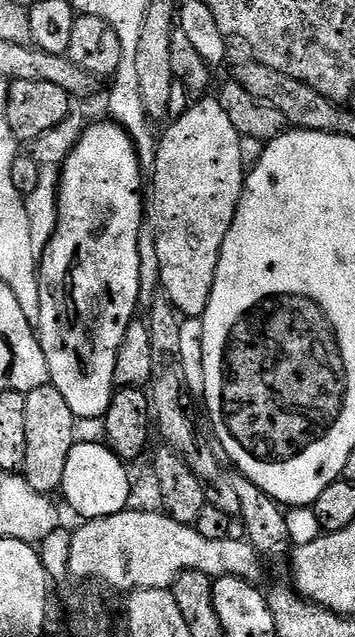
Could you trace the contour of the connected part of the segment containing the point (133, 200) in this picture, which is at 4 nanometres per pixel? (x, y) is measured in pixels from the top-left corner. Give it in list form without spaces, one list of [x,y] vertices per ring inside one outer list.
[[[115,122],[108,124],[89,123],[80,136],[79,142],[74,146],[74,150],[66,157],[62,165],[62,171],[58,176],[58,211],[56,214],[56,233],[52,236],[52,241],[48,243],[42,259],[39,261],[40,270],[40,322],[38,325],[38,335],[42,354],[46,354],[48,363],[48,379],[56,387],[58,394],[66,398],[70,410],[76,415],[77,421],[84,420],[99,421],[107,412],[114,389],[116,379],[114,378],[114,366],[118,362],[118,350],[122,346],[122,338],[126,338],[126,330],[134,322],[132,316],[136,312],[136,303],[140,300],[140,227],[146,224],[146,196],[140,191],[145,191],[146,180],[140,177],[142,165],[140,155],[136,153],[134,142],[128,137],[128,131],[121,128]]]

